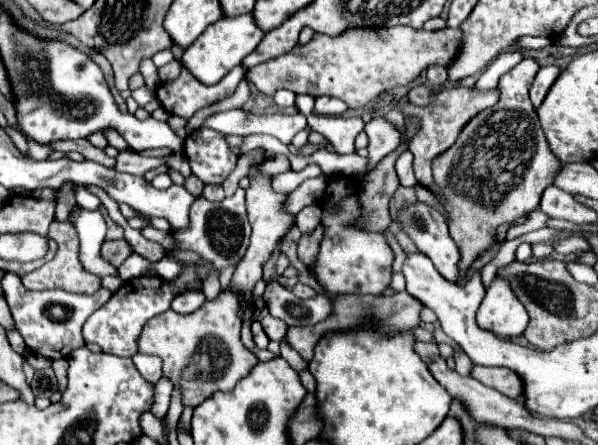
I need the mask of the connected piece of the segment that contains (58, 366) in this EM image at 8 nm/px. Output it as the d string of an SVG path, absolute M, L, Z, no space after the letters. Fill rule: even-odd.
M58 359L58 361L52 361L52 369L58 377L58 389L60 393L66 389L66 371L68 371L68 361L66 359Z

